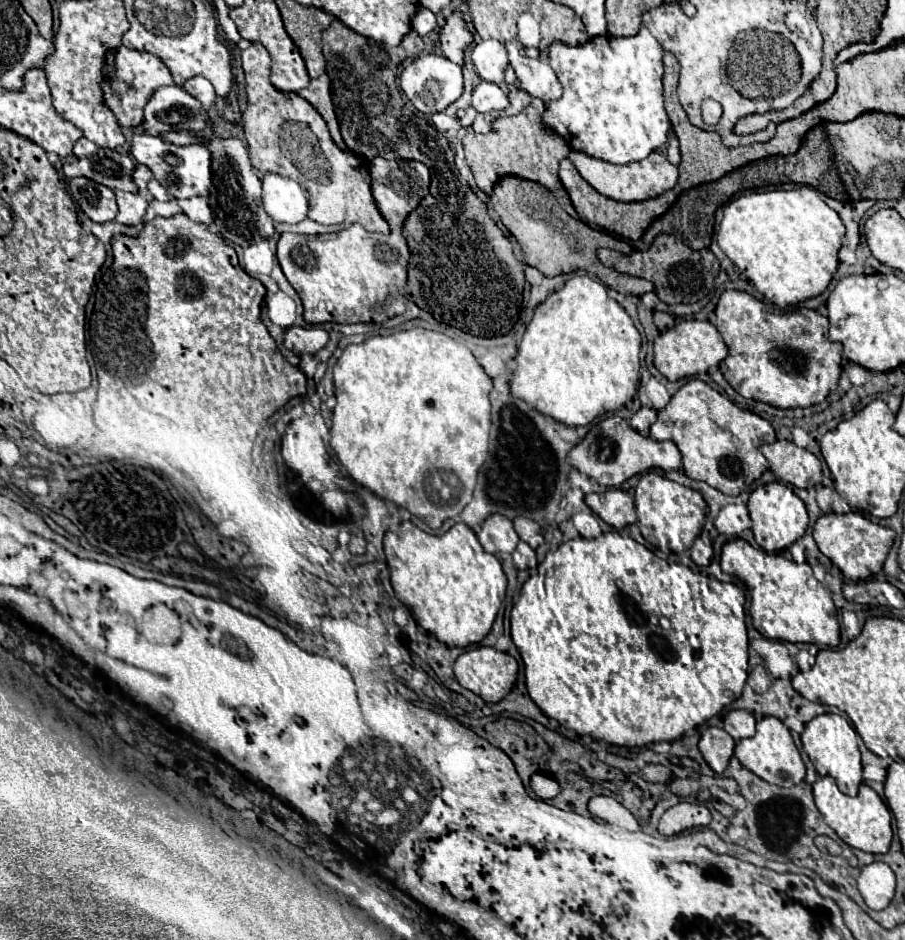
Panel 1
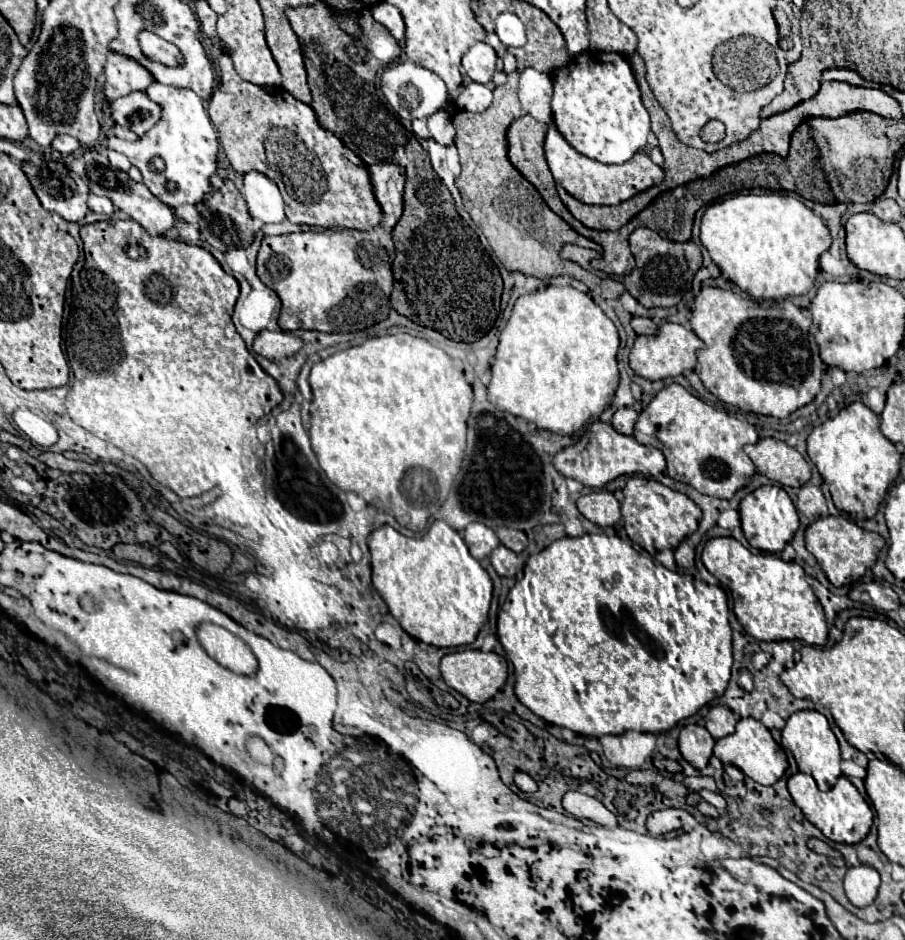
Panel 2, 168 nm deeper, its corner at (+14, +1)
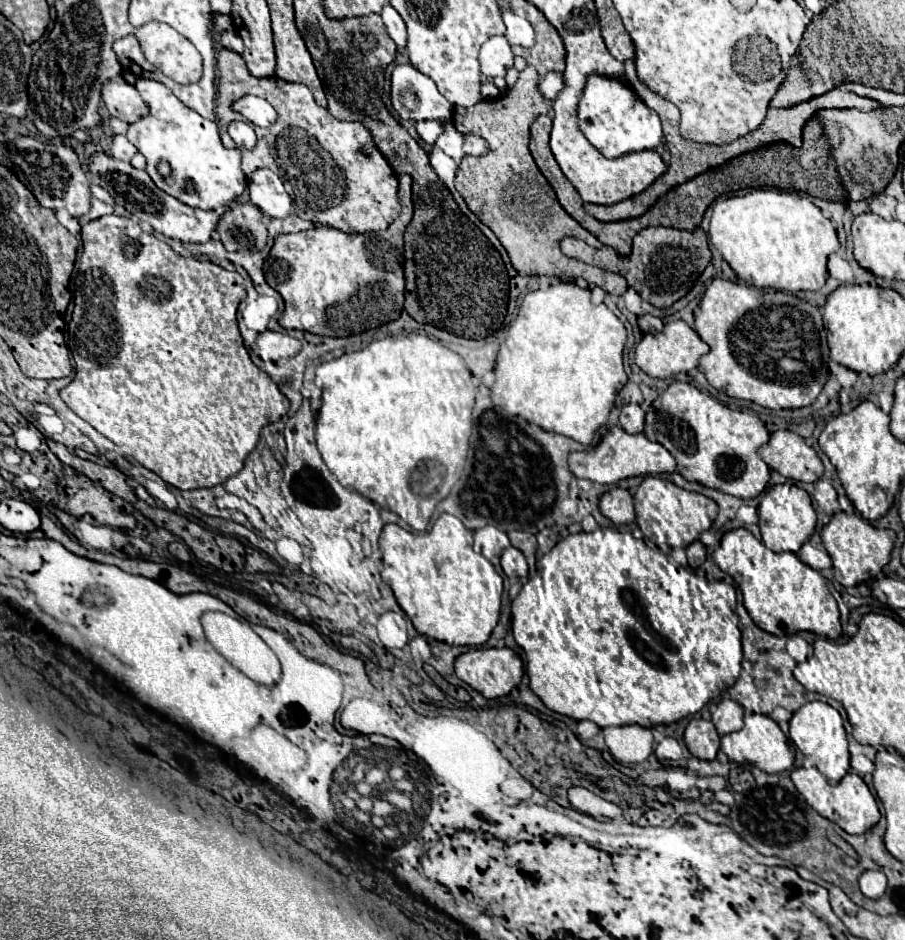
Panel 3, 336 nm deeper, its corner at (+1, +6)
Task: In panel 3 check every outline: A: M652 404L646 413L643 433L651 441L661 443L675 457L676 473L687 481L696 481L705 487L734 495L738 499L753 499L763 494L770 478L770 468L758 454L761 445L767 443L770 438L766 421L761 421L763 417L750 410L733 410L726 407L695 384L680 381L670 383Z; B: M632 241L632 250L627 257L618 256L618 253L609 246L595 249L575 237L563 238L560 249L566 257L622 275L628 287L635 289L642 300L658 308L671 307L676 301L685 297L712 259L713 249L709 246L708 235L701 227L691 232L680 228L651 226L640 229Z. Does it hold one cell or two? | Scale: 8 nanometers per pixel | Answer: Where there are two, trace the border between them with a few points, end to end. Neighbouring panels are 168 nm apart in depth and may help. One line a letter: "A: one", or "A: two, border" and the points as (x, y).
A: one
B: one

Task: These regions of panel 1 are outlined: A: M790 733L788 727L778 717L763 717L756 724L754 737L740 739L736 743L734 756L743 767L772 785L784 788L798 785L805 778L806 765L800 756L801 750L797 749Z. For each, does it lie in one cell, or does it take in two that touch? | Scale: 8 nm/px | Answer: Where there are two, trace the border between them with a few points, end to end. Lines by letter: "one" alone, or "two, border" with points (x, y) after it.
A: one

